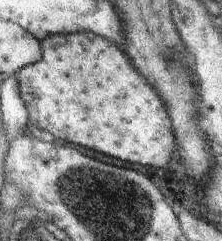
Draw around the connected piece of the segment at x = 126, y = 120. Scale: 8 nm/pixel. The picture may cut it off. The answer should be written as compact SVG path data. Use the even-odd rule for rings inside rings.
M87 31L77 35L58 34L40 41L42 59L23 67L18 73L22 101L31 123L51 135L75 145L147 167L166 167L176 158L177 146L171 119L155 89L137 73L129 57L111 41Z

